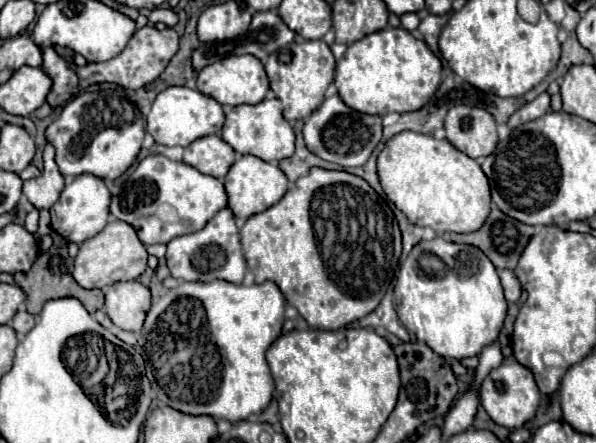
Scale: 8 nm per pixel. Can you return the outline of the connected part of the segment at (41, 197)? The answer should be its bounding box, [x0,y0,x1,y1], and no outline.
[24,143,64,209]

